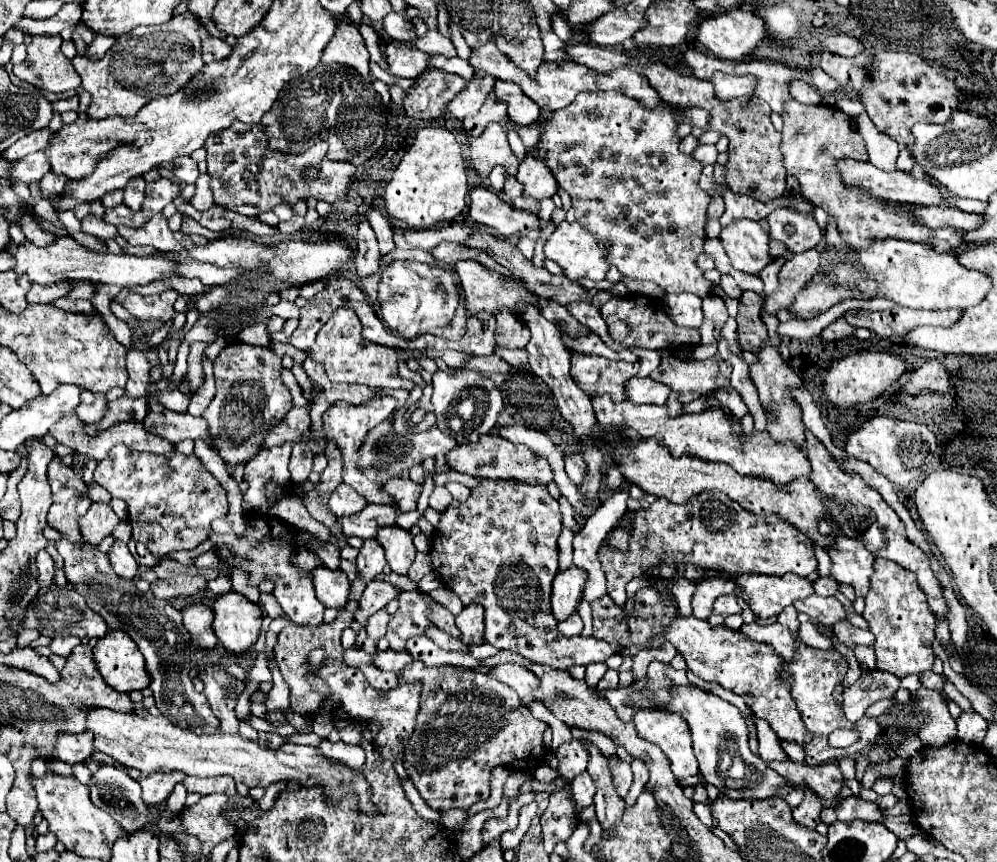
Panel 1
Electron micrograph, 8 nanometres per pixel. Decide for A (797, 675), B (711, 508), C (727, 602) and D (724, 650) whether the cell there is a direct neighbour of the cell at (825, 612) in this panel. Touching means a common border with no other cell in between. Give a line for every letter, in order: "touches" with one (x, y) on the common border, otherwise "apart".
A: apart
B: apart
C: apart
D: apart

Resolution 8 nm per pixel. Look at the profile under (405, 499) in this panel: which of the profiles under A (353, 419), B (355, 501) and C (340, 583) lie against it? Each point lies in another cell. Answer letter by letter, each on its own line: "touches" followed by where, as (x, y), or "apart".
A: touches (386, 493)
B: apart
C: apart

